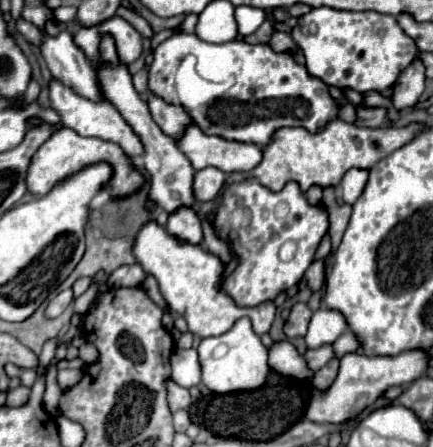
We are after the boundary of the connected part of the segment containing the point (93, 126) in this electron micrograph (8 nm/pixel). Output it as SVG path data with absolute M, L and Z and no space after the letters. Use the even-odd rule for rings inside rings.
M51 79L49 81L49 101L51 101L51 107L59 113L63 127L69 127L83 137L97 137L97 139L115 143L127 155L141 155L141 141L137 139L137 135L133 135L133 129L125 123L125 119L121 119L119 111L107 99L99 99L99 101L85 99L77 95L75 91L69 91L69 87L65 87L61 81Z

